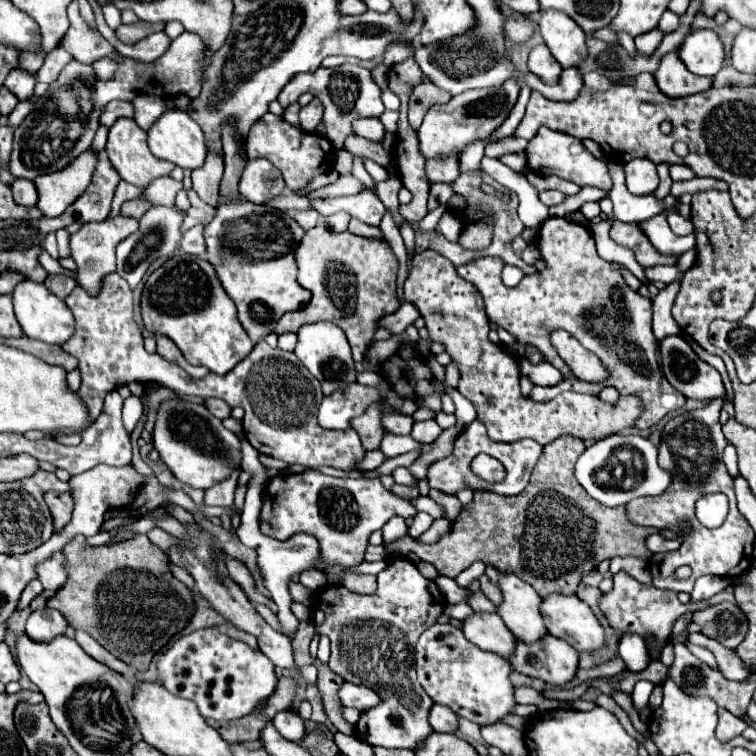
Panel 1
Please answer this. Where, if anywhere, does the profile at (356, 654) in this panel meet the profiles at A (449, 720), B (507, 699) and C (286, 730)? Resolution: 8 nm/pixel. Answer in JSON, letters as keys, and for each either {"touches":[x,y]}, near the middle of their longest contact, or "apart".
{"A":{"touches":[429,719]},"B":{"touches":[415,667]},"C":"apart"}

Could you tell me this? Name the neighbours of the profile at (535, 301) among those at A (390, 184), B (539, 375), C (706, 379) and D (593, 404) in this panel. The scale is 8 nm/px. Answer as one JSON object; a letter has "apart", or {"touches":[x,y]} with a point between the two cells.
{"A":"apart","B":{"touches":[550,385]},"C":{"touches":[665,375]},"D":{"touches":[476,291]}}

